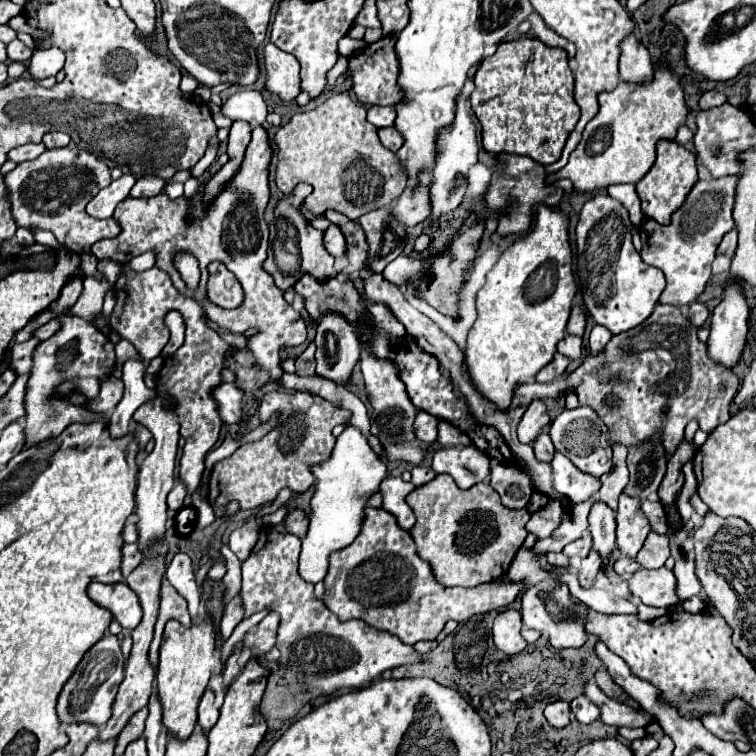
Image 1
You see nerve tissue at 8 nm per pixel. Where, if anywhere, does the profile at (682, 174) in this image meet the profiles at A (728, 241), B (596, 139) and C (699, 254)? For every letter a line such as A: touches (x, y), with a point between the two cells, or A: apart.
A: apart
B: touches (655, 157)
C: touches (675, 211)

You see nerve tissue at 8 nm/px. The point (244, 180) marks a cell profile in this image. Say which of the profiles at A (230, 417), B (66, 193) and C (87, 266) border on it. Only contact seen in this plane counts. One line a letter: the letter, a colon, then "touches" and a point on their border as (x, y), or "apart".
A: touches (238, 387)
B: touches (109, 238)
C: touches (94, 255)

